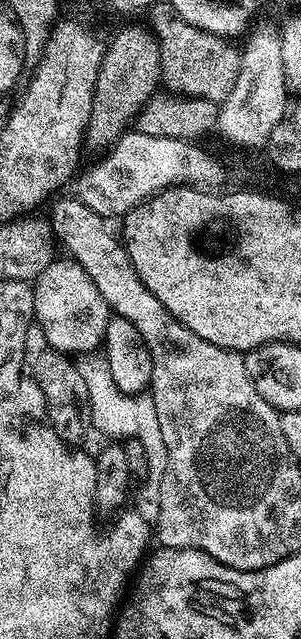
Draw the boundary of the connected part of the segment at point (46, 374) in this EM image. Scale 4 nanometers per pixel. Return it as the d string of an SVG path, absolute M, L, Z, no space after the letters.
M35 322L30 324L25 335L25 366L32 383L41 385L45 395L45 411L49 413L49 423L66 444L76 445L76 440L85 432L85 424L87 428L82 405L77 405L81 375L76 363L66 353L55 350L55 346L47 342L47 334L43 334L43 330Z

